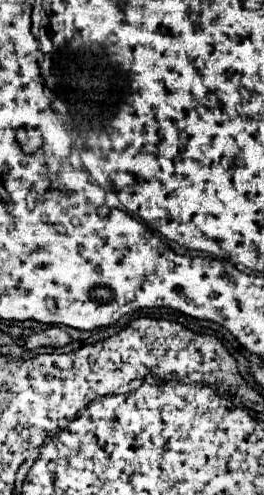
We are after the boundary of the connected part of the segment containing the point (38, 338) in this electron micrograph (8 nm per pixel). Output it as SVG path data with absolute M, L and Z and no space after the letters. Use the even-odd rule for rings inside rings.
M49 326L41 332L35 332L31 334L27 340L25 340L25 346L31 350L31 348L39 348L39 346L53 346L53 348L59 348L59 346L67 346L71 342L71 336L61 330L59 326Z

